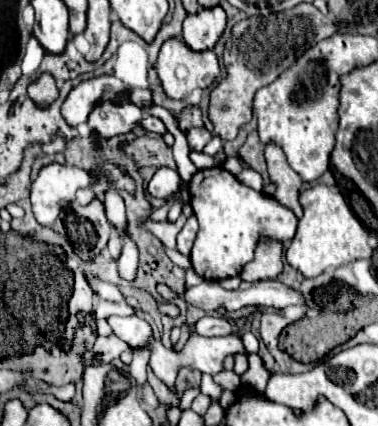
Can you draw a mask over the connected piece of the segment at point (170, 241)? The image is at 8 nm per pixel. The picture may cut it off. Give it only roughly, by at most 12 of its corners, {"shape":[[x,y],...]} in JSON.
{"shape":[[147,216],[141,228],[153,232],[167,248],[175,248],[175,238],[187,217],[175,222],[155,222]]}

